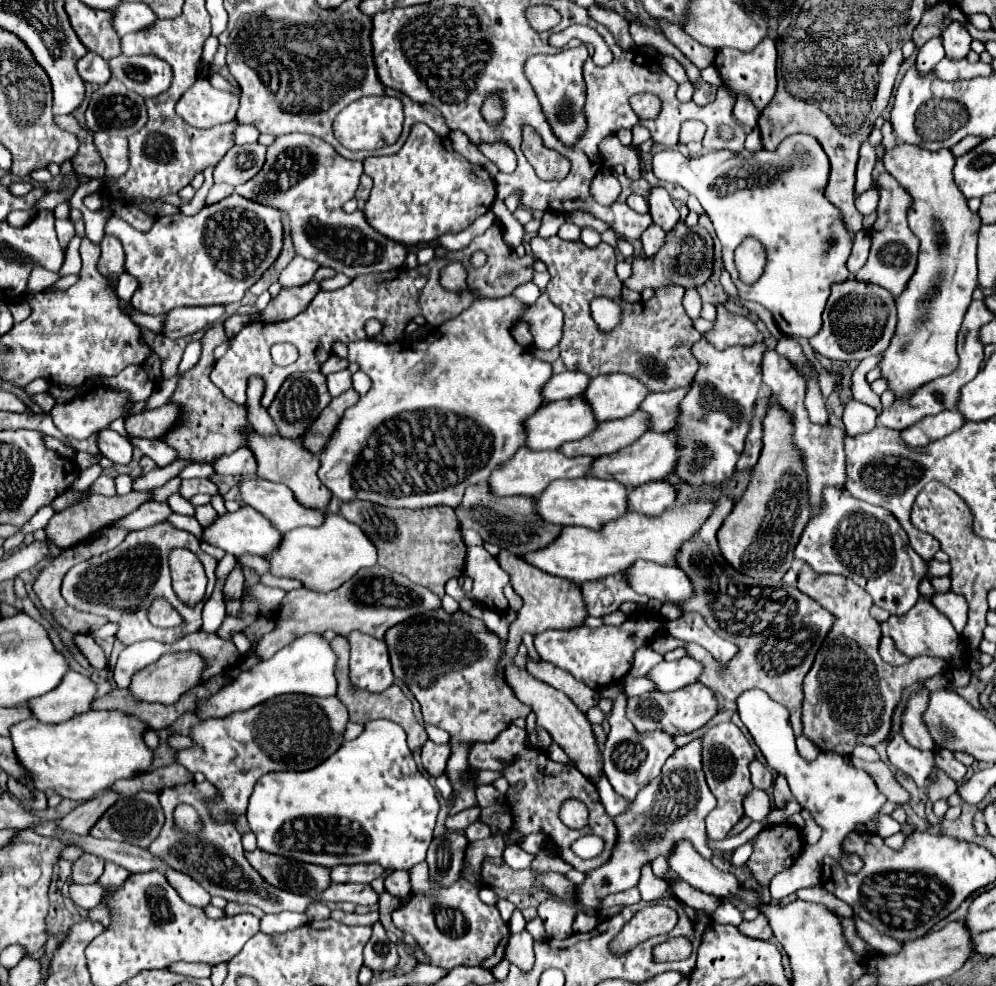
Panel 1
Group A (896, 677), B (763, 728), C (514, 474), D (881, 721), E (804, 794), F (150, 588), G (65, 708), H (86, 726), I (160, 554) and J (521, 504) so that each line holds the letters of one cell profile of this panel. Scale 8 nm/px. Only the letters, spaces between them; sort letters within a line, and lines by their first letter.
A D
B E
C
F I
G
H
J

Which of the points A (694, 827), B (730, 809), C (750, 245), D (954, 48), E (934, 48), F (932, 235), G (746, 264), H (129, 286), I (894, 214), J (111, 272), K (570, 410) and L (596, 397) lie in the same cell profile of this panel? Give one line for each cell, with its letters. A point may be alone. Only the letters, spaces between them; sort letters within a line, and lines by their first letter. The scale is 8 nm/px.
A
B
C G
D
E
F
H
I
J
K
L

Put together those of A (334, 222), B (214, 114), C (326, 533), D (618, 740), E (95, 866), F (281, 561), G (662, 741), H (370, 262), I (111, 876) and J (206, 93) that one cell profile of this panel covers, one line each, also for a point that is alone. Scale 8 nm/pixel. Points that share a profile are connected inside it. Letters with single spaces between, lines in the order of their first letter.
A H
B J
C F
D G
E
I

